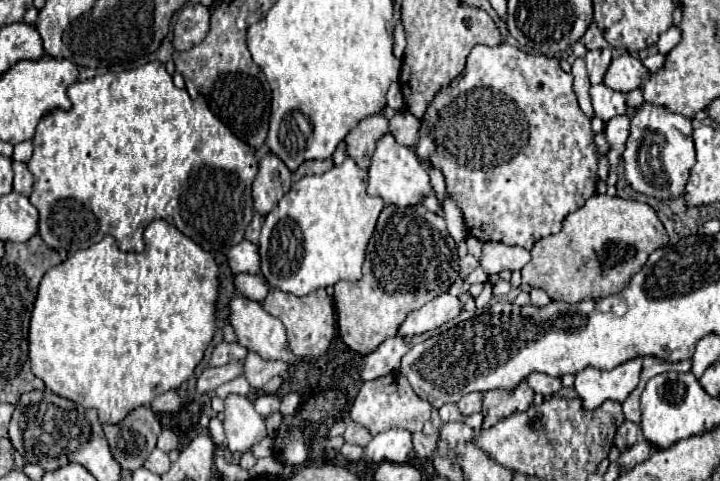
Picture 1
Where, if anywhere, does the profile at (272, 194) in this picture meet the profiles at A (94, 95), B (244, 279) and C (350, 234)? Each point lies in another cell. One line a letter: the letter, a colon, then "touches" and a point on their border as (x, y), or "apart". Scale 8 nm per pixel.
A: touches (251, 185)
B: apart
C: touches (280, 199)

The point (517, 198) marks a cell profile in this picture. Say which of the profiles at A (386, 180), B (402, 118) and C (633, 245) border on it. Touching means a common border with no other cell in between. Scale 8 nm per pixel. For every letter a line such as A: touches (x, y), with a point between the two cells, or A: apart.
A: touches (417, 156)
B: touches (417, 133)
C: touches (562, 223)

